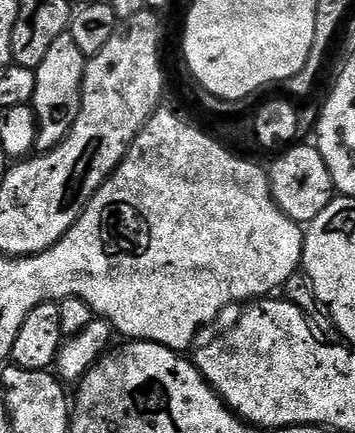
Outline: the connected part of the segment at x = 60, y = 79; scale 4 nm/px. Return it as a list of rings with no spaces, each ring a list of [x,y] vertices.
[[[66,34],[58,37],[54,46],[46,50],[46,58],[36,67],[34,98],[31,110],[36,120],[37,153],[49,152],[64,141],[66,134],[74,126],[80,109],[80,87],[84,84],[84,65],[86,58]]]

